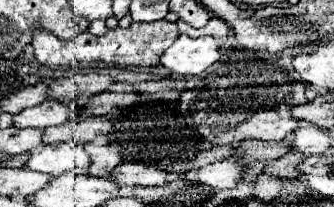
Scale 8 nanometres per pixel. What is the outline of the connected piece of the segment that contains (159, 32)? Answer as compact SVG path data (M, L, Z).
M157 20L157 22L133 22L131 28L123 30L109 30L105 36L95 38L89 32L79 34L73 42L61 42L53 34L39 32L35 34L31 46L35 48L35 56L41 64L45 66L75 66L77 62L91 64L91 62L103 62L109 66L121 66L121 68L131 68L131 66L157 66L161 54L179 38L177 24L167 22L167 20Z

